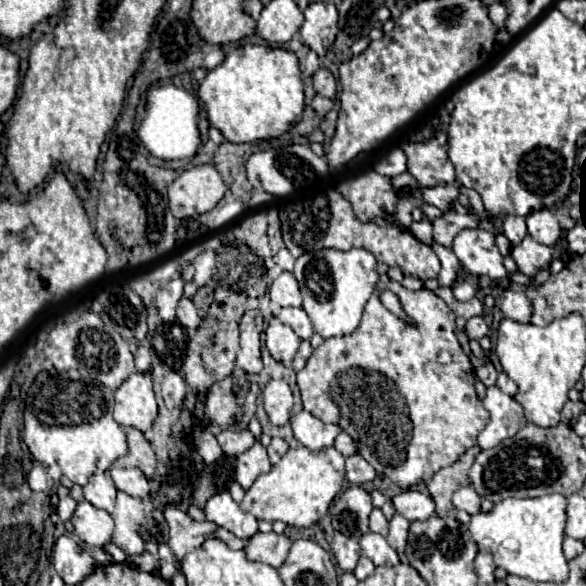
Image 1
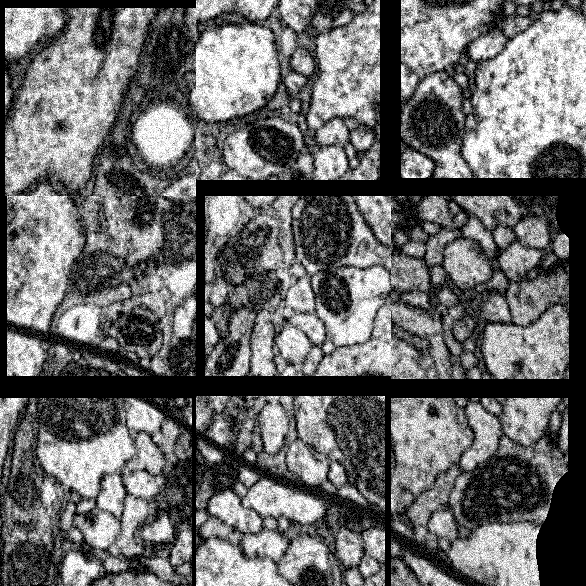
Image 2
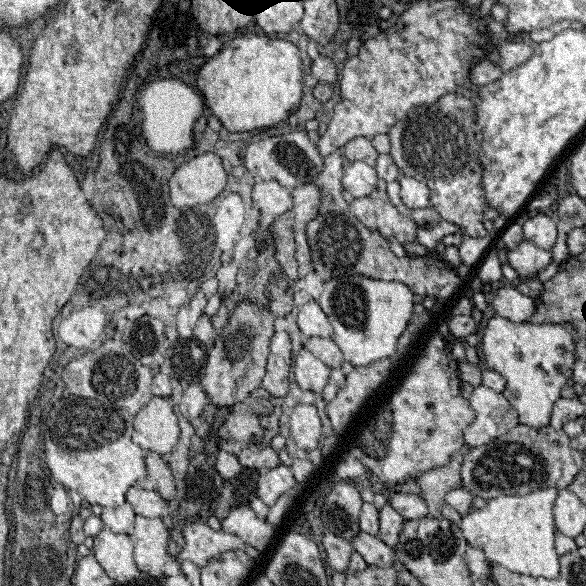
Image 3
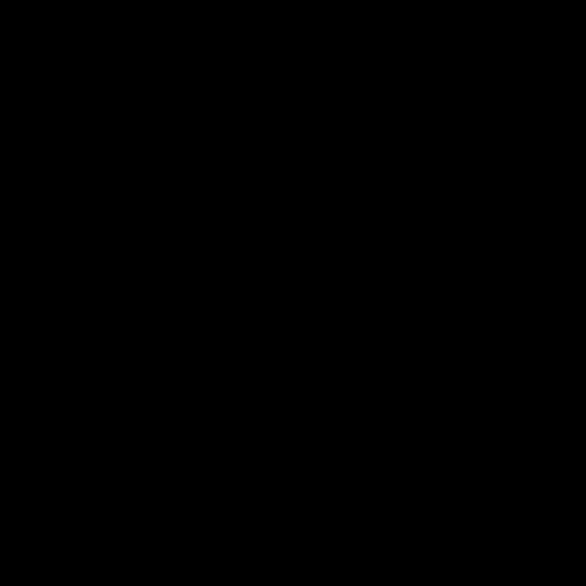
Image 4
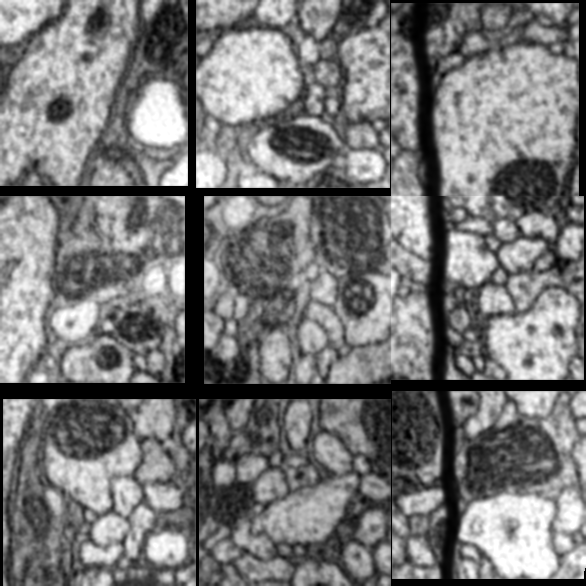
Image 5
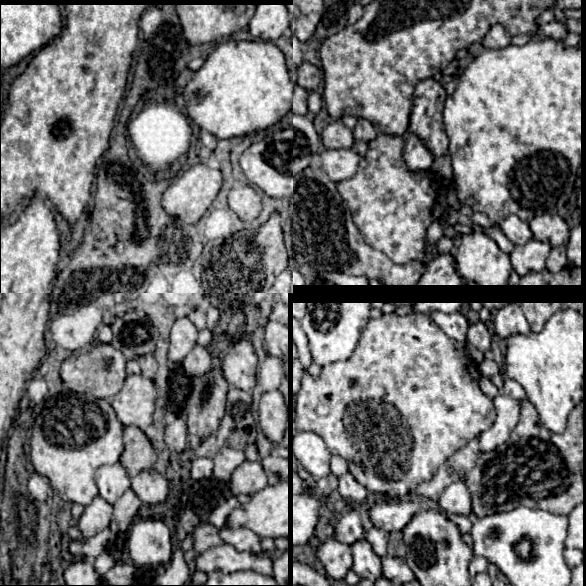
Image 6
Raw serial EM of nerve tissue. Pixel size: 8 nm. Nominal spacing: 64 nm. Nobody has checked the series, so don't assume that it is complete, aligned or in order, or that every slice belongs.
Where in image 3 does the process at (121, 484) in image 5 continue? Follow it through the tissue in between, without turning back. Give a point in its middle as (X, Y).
(120, 521)

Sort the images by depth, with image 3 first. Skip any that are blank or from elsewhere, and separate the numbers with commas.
3, 1, 2, 5, 6

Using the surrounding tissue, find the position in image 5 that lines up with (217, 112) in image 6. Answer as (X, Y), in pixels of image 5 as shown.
(223, 101)

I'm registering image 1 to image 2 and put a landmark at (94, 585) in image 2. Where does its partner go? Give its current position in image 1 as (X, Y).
(88, 575)

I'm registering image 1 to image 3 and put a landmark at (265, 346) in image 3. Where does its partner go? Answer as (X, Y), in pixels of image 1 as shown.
(242, 322)

